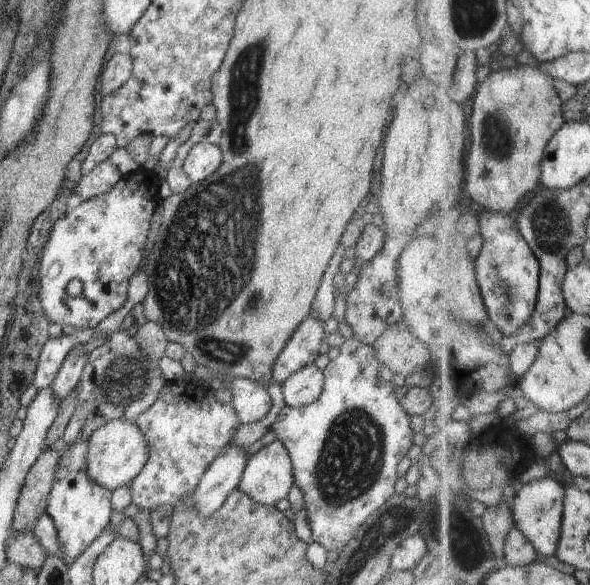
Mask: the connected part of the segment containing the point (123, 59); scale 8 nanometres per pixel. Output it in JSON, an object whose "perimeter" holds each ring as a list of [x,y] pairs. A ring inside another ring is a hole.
{"perimeter":[[[113,51],[104,63],[100,75],[100,88],[102,96],[116,92],[132,76],[133,62],[128,53]]]}

